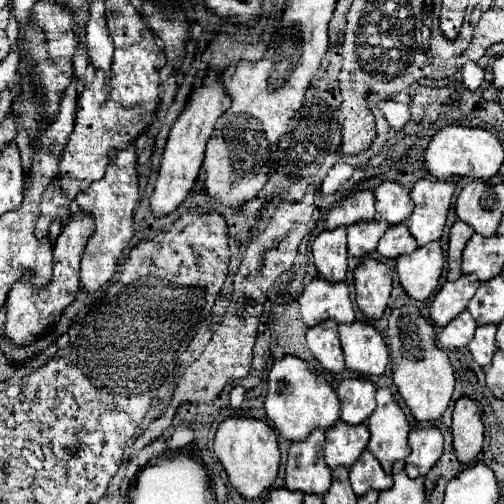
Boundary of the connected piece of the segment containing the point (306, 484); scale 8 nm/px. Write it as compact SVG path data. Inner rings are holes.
M314 432L306 444L292 444L286 462L286 488L304 494L326 494L332 478L324 462L324 432Z

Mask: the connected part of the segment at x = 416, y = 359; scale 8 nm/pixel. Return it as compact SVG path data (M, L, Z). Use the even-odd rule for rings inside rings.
M402 306L392 310L388 318L392 380L398 386L400 396L412 410L418 422L438 420L450 404L454 390L454 370L448 354L436 346L436 332L430 322L420 316L416 306Z

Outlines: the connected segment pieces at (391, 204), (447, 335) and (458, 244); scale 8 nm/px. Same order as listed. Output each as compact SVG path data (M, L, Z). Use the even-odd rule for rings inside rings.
M382 182L374 190L376 198L376 220L386 220L388 224L406 222L412 214L414 202L410 198L408 188L396 182Z
M464 310L458 318L454 318L448 326L442 328L440 342L446 348L464 348L474 338L474 330L476 330L476 322L470 316L470 312Z
M460 220L452 224L450 240L448 240L448 276L446 276L448 280L456 280L462 274L460 272L460 256L472 234L474 234L474 230L468 224L464 224Z

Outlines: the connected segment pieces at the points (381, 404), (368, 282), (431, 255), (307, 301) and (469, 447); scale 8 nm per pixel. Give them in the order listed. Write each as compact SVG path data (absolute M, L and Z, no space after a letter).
M380 388L376 392L376 402L378 406L374 414L368 418L368 430L370 430L368 450L390 474L392 464L396 460L404 460L410 454L408 446L410 424L388 388Z
M366 258L354 270L356 304L366 320L378 320L384 316L386 302L392 290L392 272L386 264Z
M430 242L412 254L396 258L400 286L414 300L426 300L438 286L444 268L440 242Z
M326 280L310 282L300 296L300 306L302 320L308 328L330 318L336 320L338 324L354 322L354 308L344 282L338 284L330 284Z
M458 398L452 414L452 446L454 456L462 464L472 464L482 450L484 424L478 414L478 404L470 398Z

